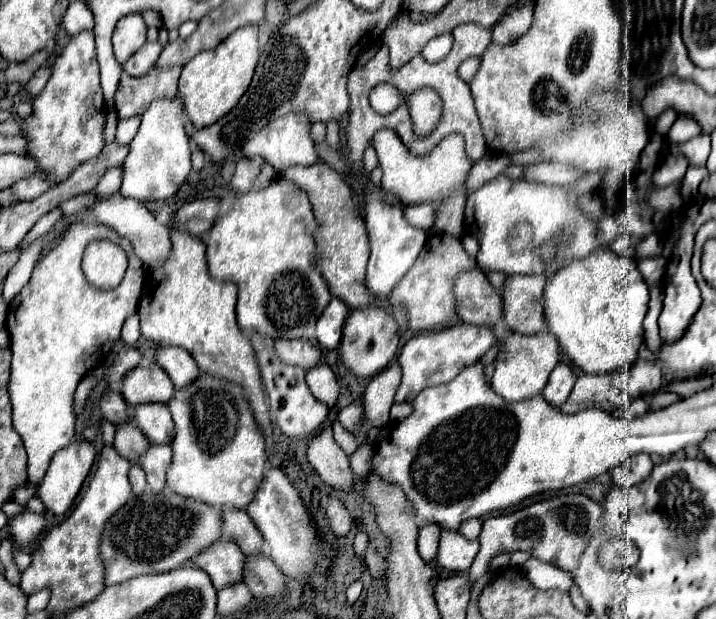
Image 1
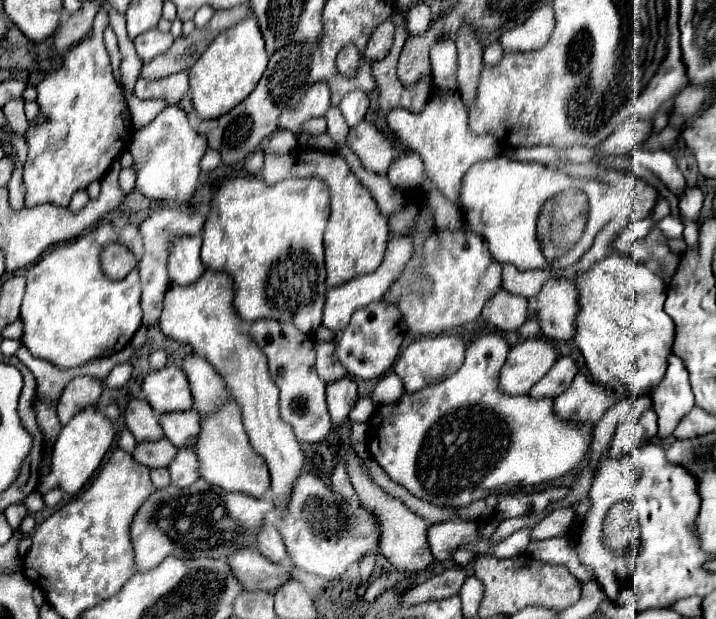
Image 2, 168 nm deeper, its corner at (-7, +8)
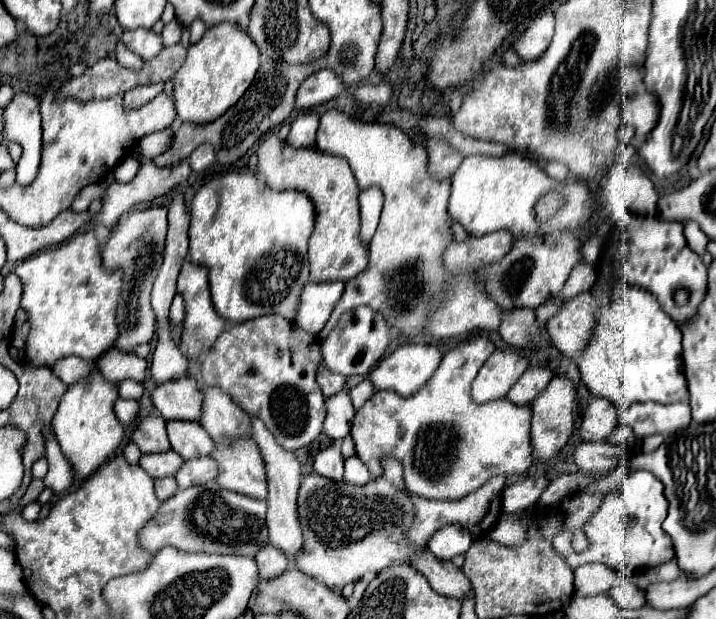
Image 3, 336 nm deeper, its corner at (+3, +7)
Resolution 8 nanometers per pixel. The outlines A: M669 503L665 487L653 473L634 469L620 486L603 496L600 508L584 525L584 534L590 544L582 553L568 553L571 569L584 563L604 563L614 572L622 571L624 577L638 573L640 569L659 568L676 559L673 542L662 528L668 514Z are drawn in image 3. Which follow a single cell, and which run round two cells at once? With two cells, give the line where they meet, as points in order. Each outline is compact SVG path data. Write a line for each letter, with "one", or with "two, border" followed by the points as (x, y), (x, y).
A: one

